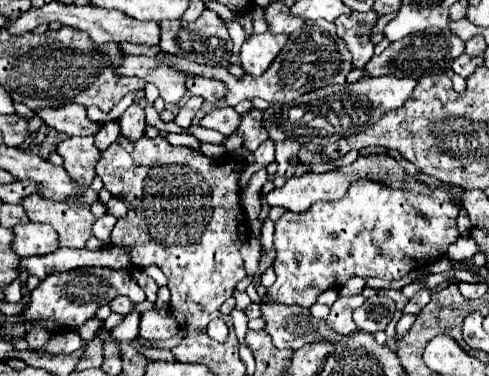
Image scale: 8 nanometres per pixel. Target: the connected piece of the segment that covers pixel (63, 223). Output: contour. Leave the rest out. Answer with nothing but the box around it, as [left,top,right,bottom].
[22,194,96,248]

